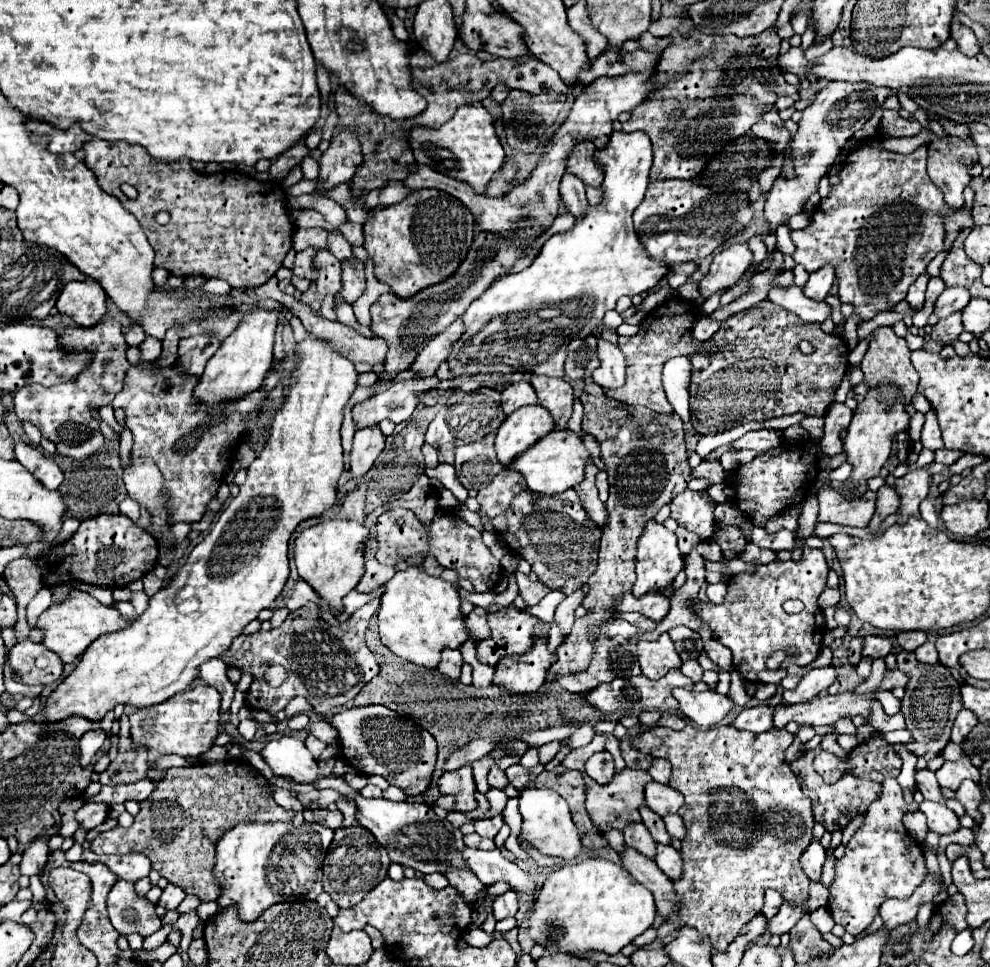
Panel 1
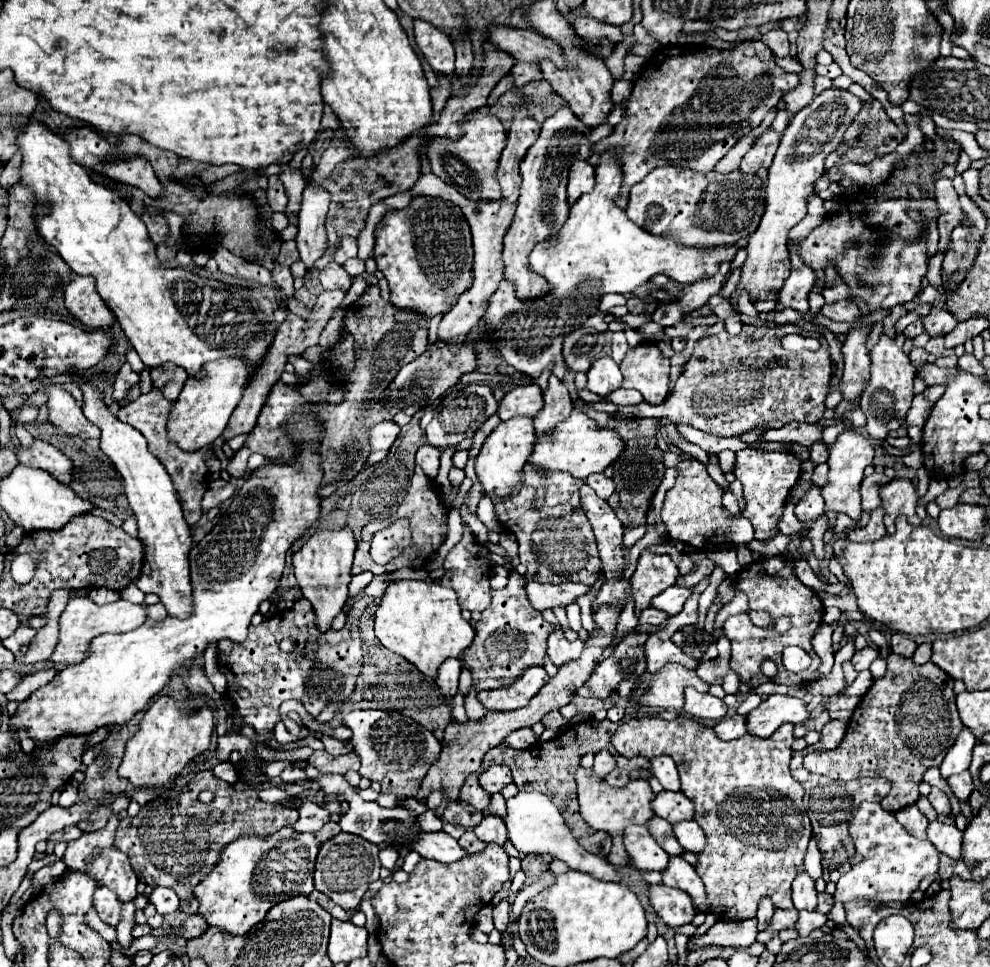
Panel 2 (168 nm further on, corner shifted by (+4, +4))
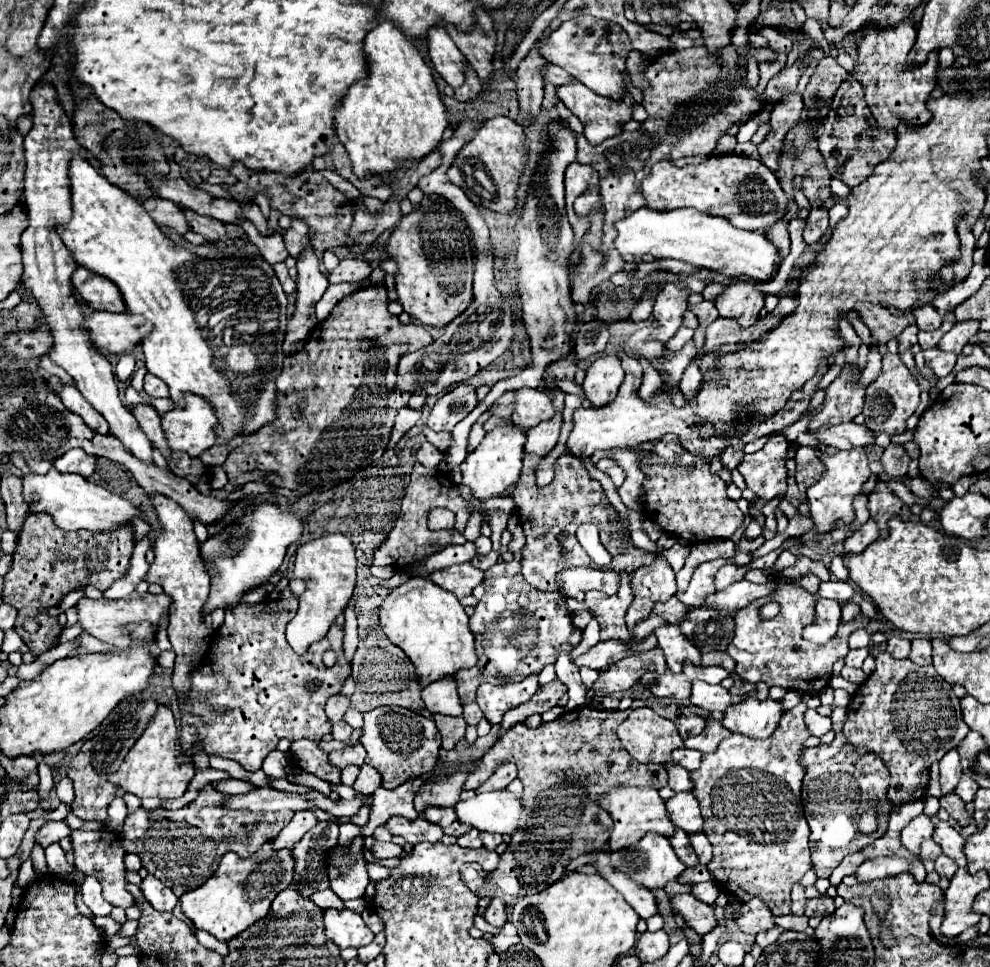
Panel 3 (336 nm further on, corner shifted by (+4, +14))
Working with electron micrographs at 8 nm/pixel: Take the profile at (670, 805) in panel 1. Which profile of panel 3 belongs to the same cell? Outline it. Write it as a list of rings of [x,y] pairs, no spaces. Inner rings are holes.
[[[676,792],[664,804],[674,826],[680,826],[684,832],[702,830],[702,816],[700,816],[698,800],[690,792]]]

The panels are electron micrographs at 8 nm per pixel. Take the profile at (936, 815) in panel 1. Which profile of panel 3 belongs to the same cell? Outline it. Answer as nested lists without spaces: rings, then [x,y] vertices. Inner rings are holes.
[[[940,820],[934,828],[932,838],[942,846],[946,856],[950,856],[958,862],[958,866],[966,866],[966,856],[964,856],[964,842],[966,840],[960,836],[960,832],[954,826]]]

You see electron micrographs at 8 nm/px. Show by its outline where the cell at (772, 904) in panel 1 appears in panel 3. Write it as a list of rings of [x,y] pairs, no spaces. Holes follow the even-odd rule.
[[[752,898],[748,904],[744,904],[744,912],[740,918],[736,918],[736,922],[746,934],[758,934],[776,926],[774,914],[768,910],[768,904],[762,898]]]

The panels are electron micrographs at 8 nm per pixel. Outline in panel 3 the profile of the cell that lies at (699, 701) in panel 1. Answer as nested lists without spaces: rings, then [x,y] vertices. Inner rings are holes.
[[[694,680],[690,702],[708,712],[714,712],[714,710],[724,712],[732,704],[732,694],[722,686],[712,686],[702,680]]]

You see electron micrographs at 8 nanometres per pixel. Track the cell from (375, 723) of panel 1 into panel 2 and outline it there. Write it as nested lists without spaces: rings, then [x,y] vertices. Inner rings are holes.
[[[354,710],[344,716],[344,724],[354,732],[350,742],[354,744],[354,752],[362,758],[362,766],[358,770],[362,778],[380,782],[382,794],[418,794],[428,768],[436,762],[442,748],[442,744],[430,730],[426,730],[412,718],[386,710]]]

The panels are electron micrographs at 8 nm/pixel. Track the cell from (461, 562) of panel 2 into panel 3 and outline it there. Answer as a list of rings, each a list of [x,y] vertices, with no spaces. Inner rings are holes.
[[[464,562],[460,566],[450,566],[444,570],[436,570],[430,574],[430,580],[442,586],[444,590],[452,592],[456,598],[464,598],[472,594],[472,590],[482,582],[484,572],[470,562]]]

